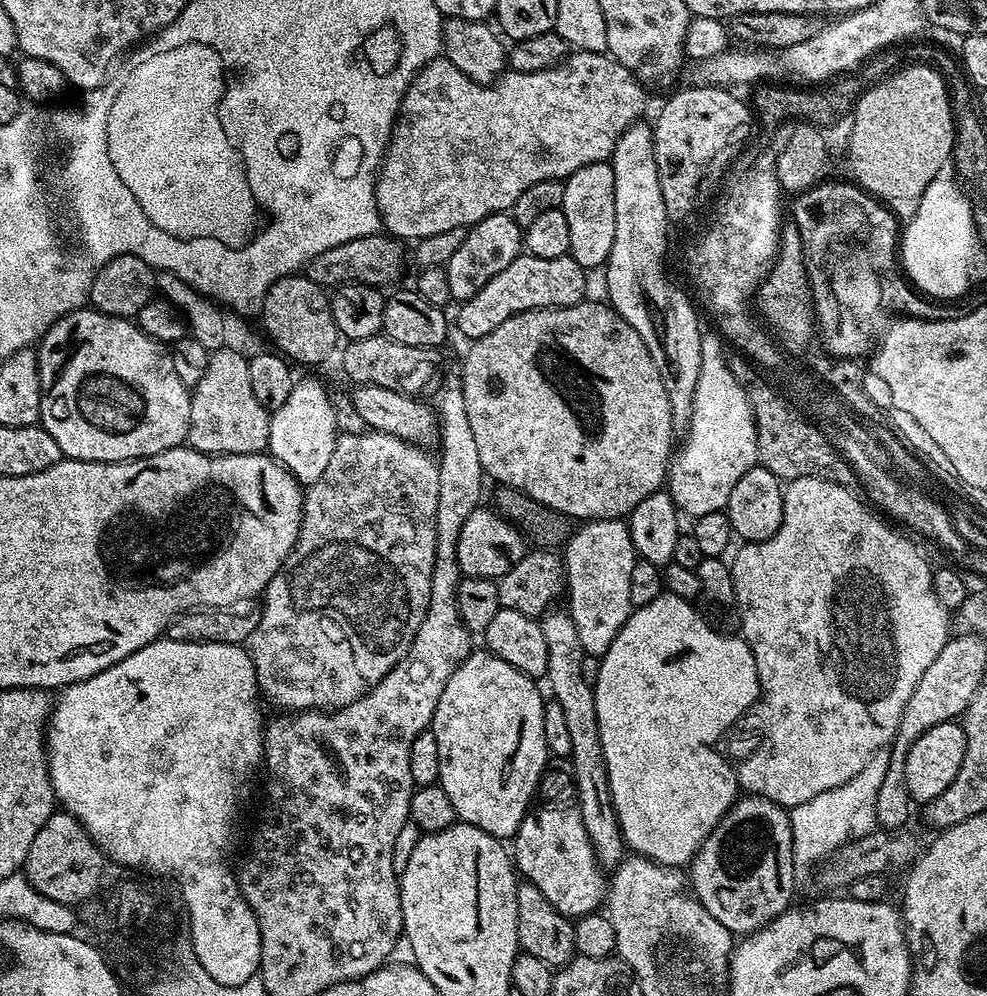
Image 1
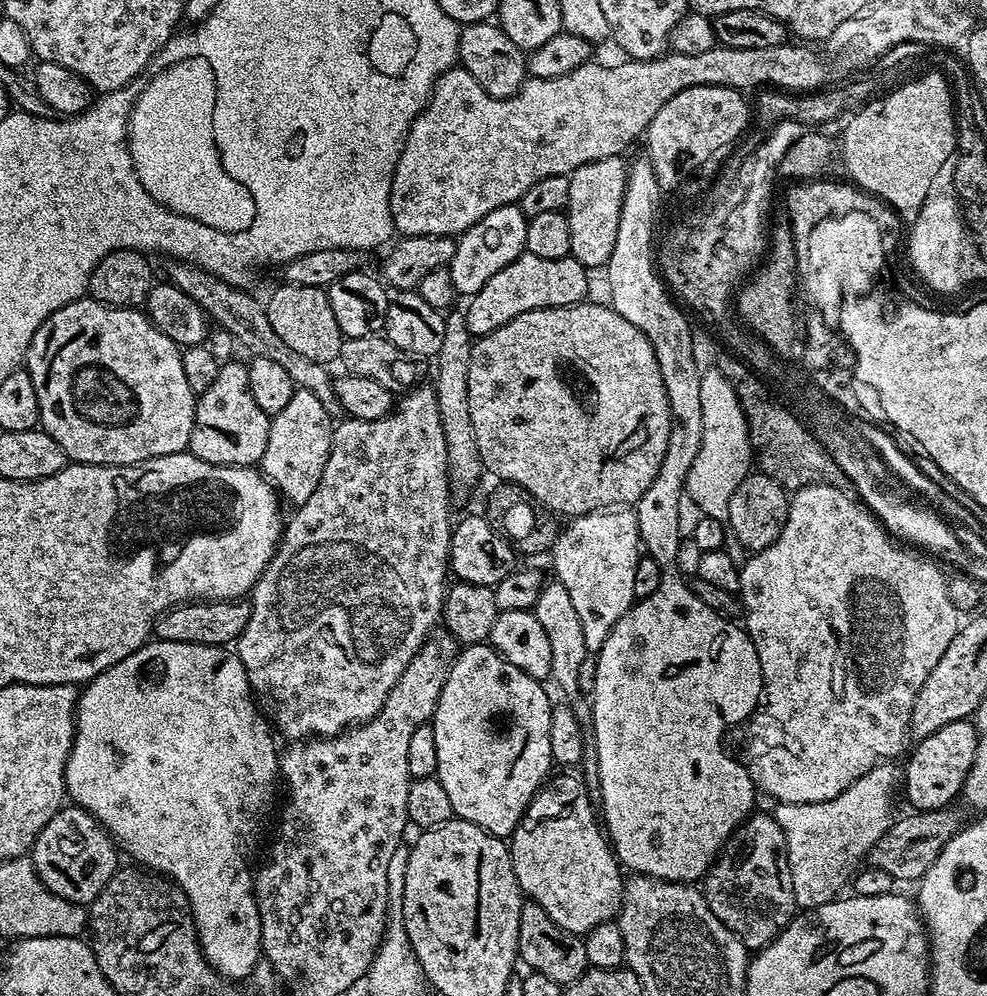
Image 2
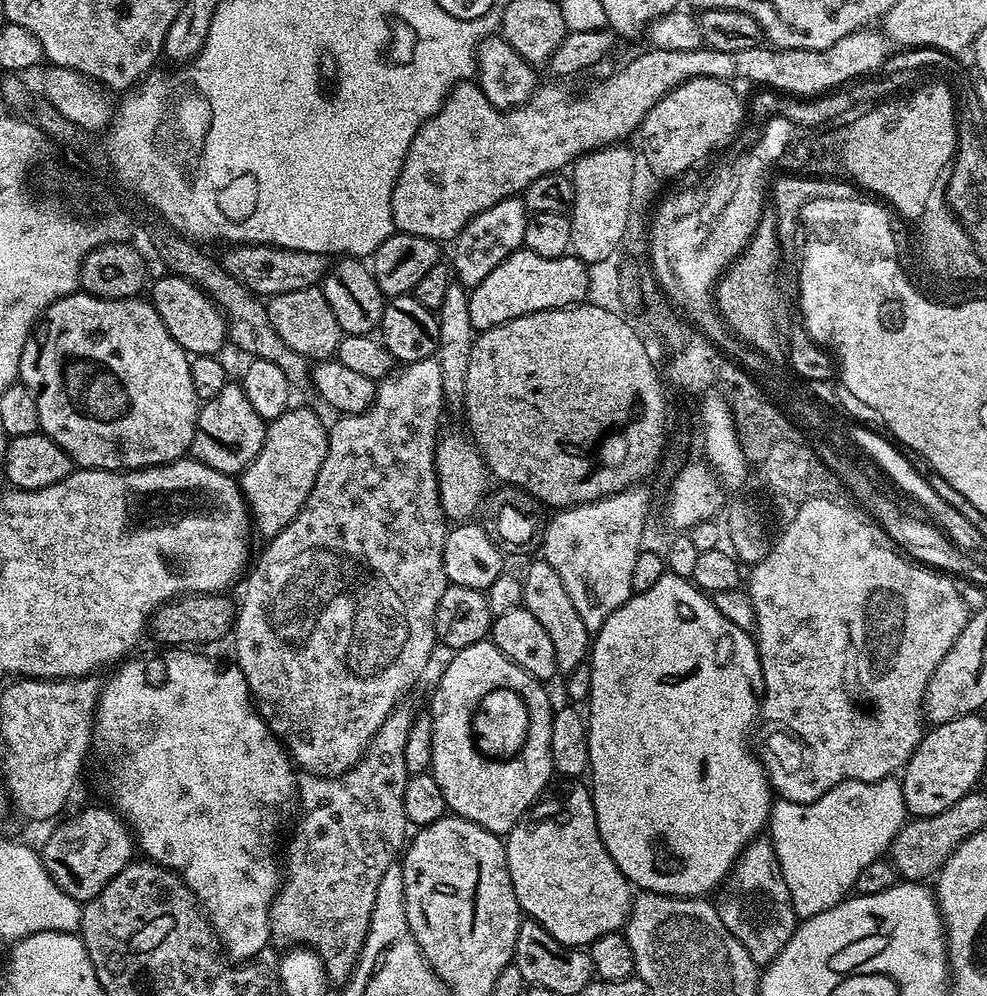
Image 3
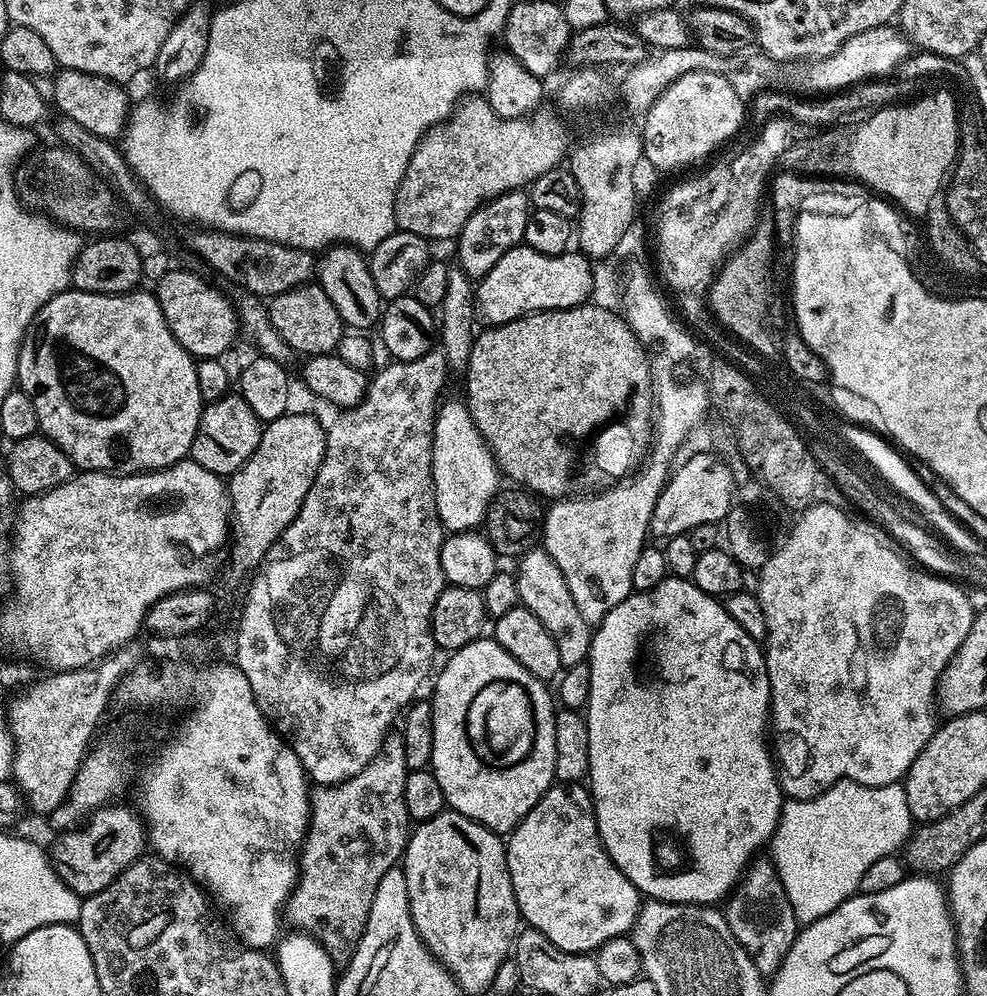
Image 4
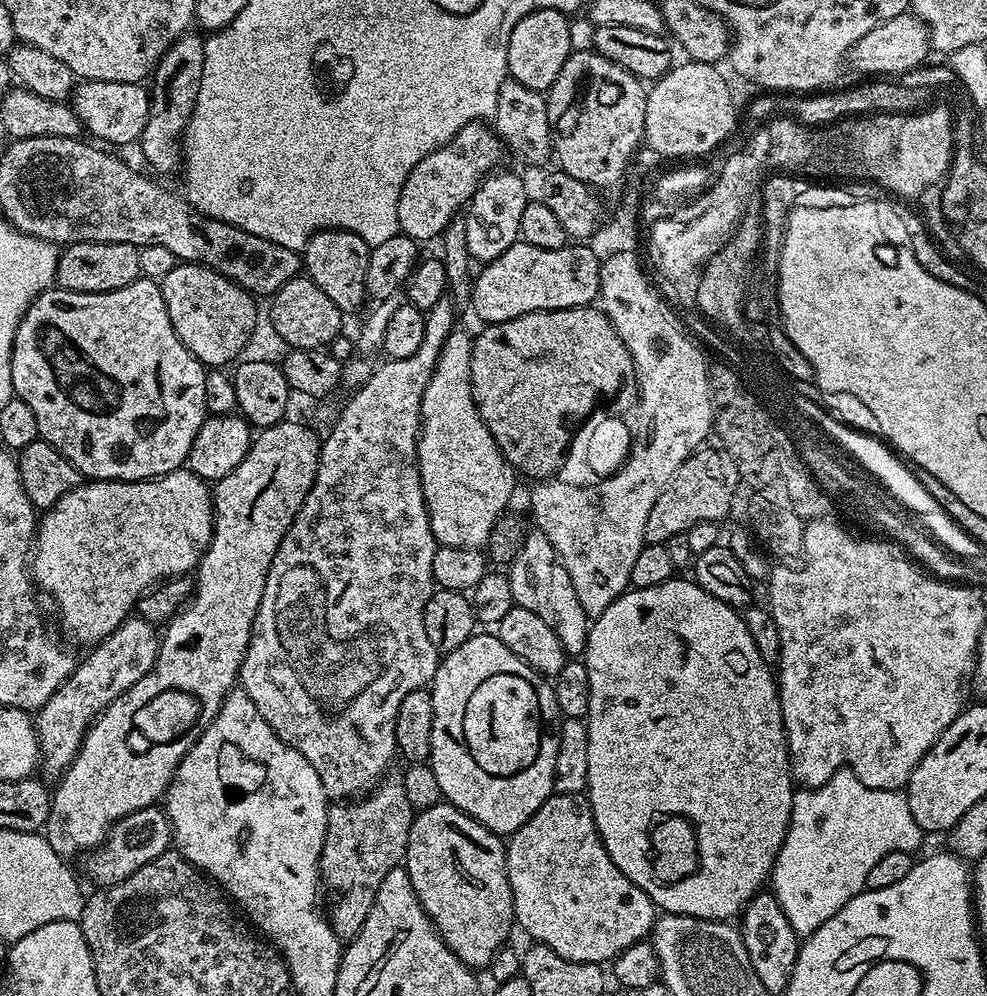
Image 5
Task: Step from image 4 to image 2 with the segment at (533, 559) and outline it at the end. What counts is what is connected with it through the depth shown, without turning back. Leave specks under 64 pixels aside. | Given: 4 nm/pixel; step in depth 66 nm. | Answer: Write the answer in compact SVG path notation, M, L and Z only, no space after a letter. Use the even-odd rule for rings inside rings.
M558 582L545 583L536 599L534 611L547 640L550 641L551 683L556 683L569 696L565 697L571 701L572 710L578 722L583 726L591 725L592 705L587 699L581 698L582 693L578 686L578 666L582 666L582 662L586 662L590 653L586 646L586 638L582 635L582 622L578 618L574 601L570 599L566 586L562 586ZM578 698L584 700L576 700Z

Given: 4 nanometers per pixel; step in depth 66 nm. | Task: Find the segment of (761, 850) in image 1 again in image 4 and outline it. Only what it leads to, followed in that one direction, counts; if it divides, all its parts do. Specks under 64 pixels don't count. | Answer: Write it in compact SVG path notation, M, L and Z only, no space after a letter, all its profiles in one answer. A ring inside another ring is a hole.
M768 858L759 860L745 871L722 911L734 938L738 938L746 954L750 954L761 976L771 978L776 975L790 946L795 942L798 925L794 910L786 898L786 890L776 873L775 864Z

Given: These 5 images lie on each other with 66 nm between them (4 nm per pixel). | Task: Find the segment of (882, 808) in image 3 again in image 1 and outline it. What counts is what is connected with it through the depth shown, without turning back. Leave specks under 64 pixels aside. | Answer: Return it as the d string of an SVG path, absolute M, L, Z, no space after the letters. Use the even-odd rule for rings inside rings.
M883 748L872 755L870 762L866 762L866 766L862 766L862 770L858 770L850 782L834 790L826 790L818 794L818 798L810 798L791 809L788 821L792 831L792 860L797 869L815 869L842 845L860 840L877 827L876 803L886 766L890 766L890 754L888 748Z

